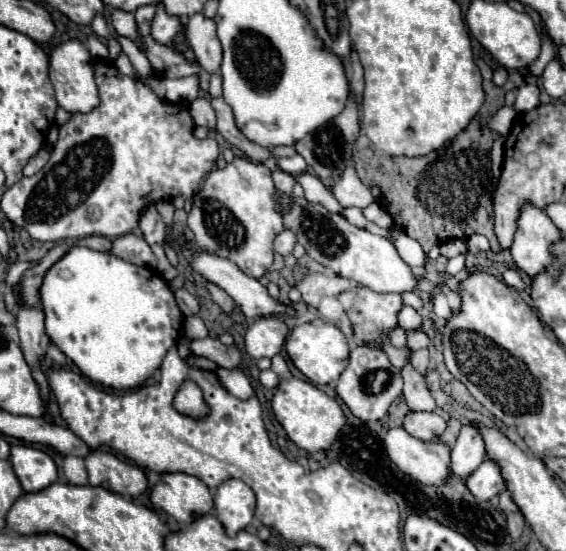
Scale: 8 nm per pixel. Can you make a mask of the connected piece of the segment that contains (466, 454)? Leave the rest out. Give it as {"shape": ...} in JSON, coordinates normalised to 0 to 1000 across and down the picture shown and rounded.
{"shape":[[[820,771],[806,808],[795,819],[795,858],[799,866],[827,866],[830,858],[837,858],[837,851],[845,851],[845,844],[855,837],[859,815],[855,815],[855,800],[852,789],[845,786],[841,775]]]}

